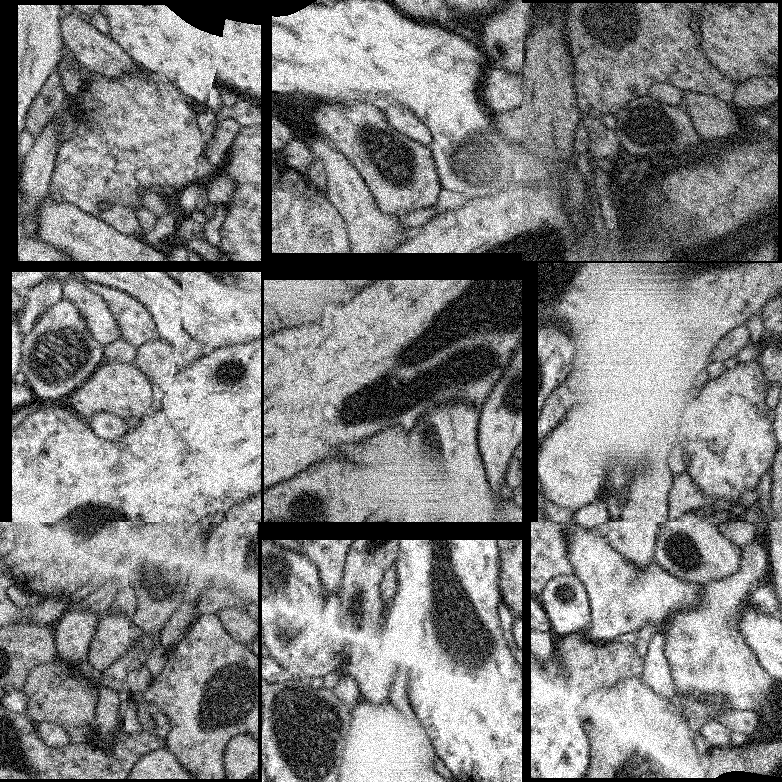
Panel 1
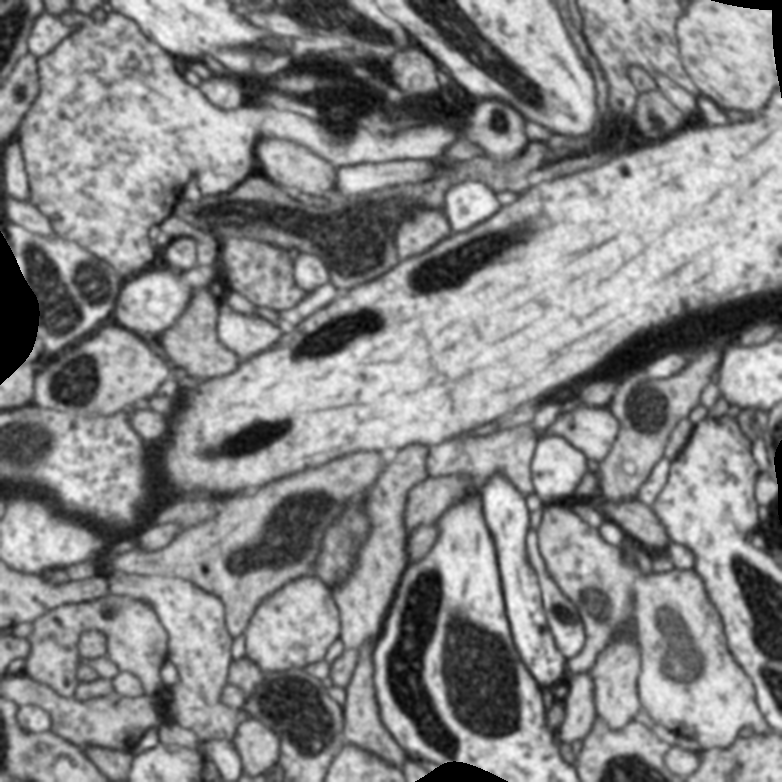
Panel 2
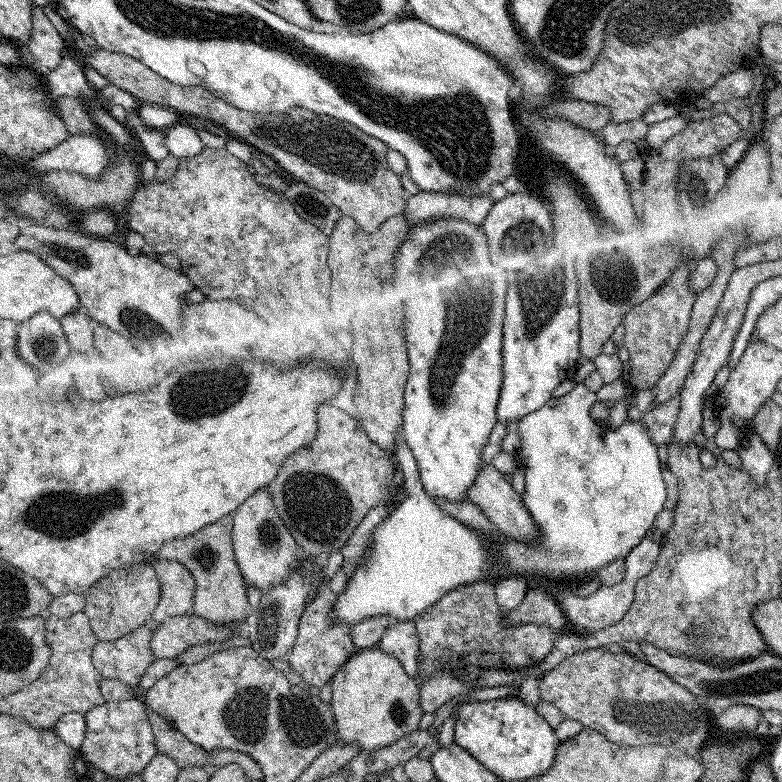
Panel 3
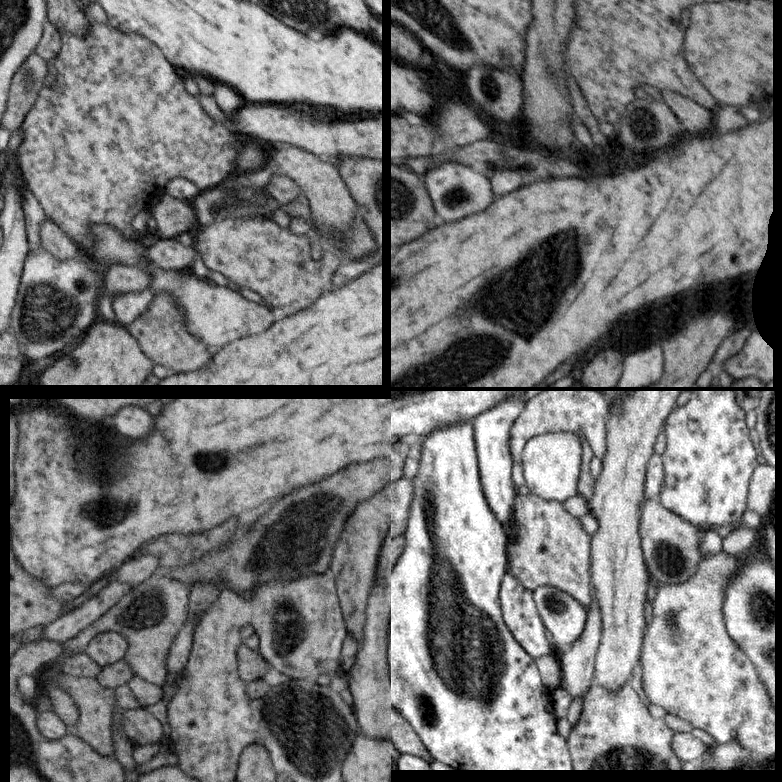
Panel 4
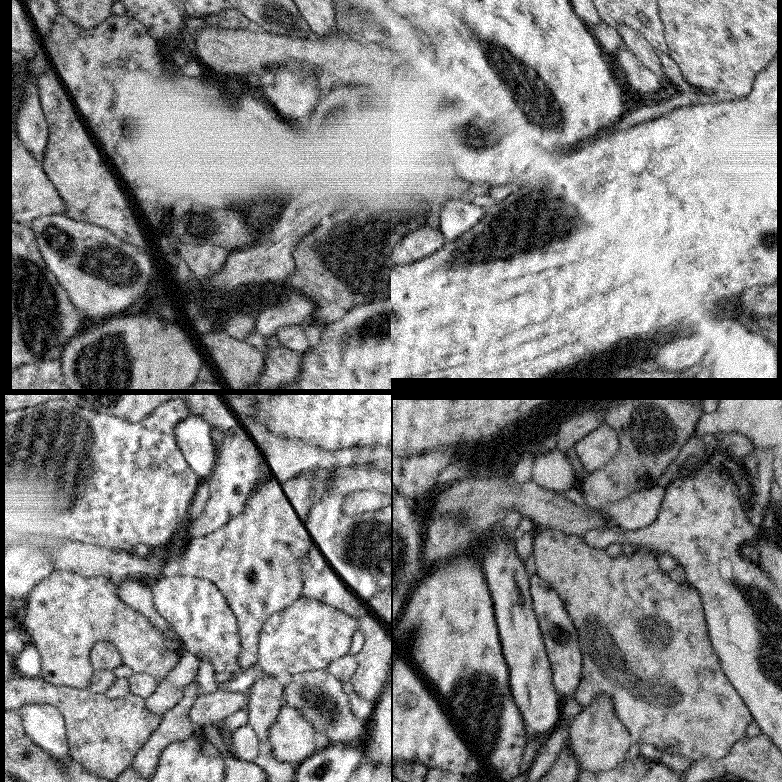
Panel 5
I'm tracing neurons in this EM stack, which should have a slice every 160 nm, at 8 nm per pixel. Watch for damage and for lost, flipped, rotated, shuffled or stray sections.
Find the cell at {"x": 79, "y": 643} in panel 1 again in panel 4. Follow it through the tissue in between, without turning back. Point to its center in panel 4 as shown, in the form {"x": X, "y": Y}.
{"x": 62, "y": 630}

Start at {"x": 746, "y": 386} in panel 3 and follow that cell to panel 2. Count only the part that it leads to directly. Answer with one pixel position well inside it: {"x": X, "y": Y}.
{"x": 708, "y": 504}

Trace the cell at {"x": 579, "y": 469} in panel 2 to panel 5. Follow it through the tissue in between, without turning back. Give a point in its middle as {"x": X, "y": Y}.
{"x": 552, "y": 471}

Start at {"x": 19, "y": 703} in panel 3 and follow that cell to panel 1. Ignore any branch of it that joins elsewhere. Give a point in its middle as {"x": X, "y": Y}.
{"x": 55, "y": 692}

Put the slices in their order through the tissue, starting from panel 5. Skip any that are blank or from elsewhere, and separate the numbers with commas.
5, 2, 4, 1, 3

